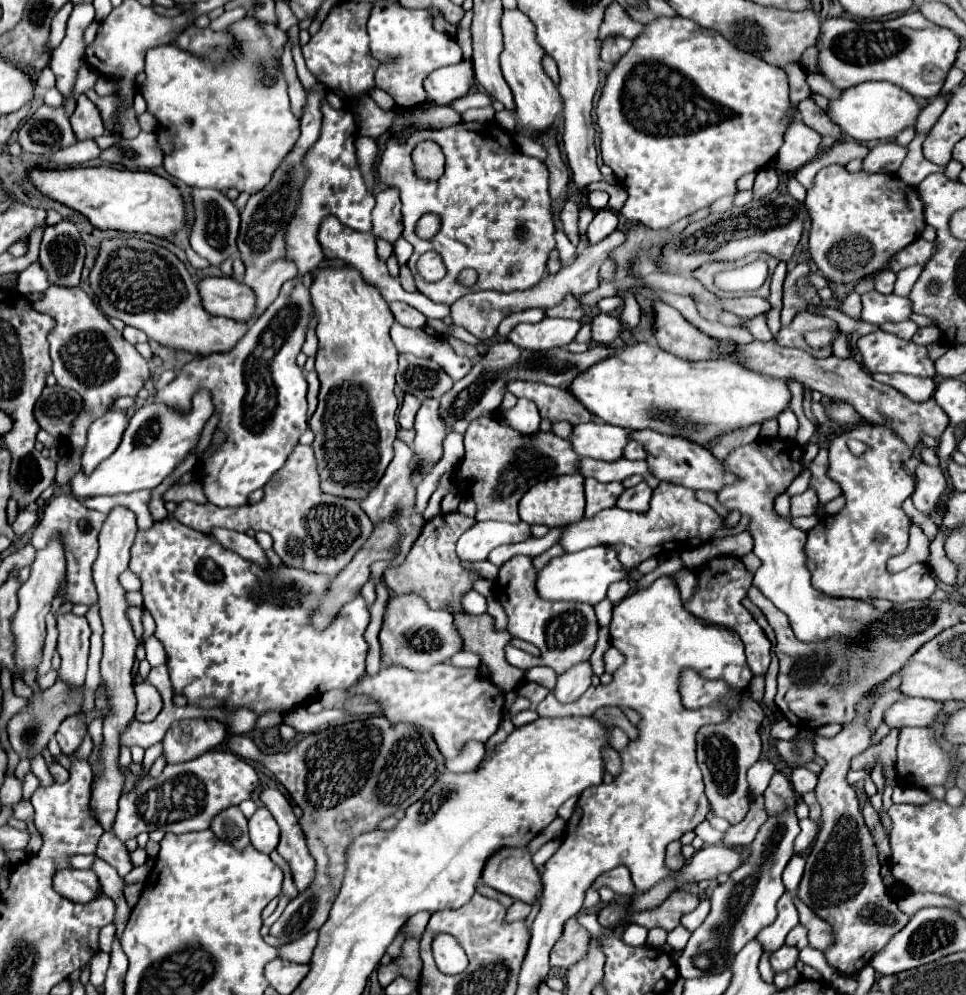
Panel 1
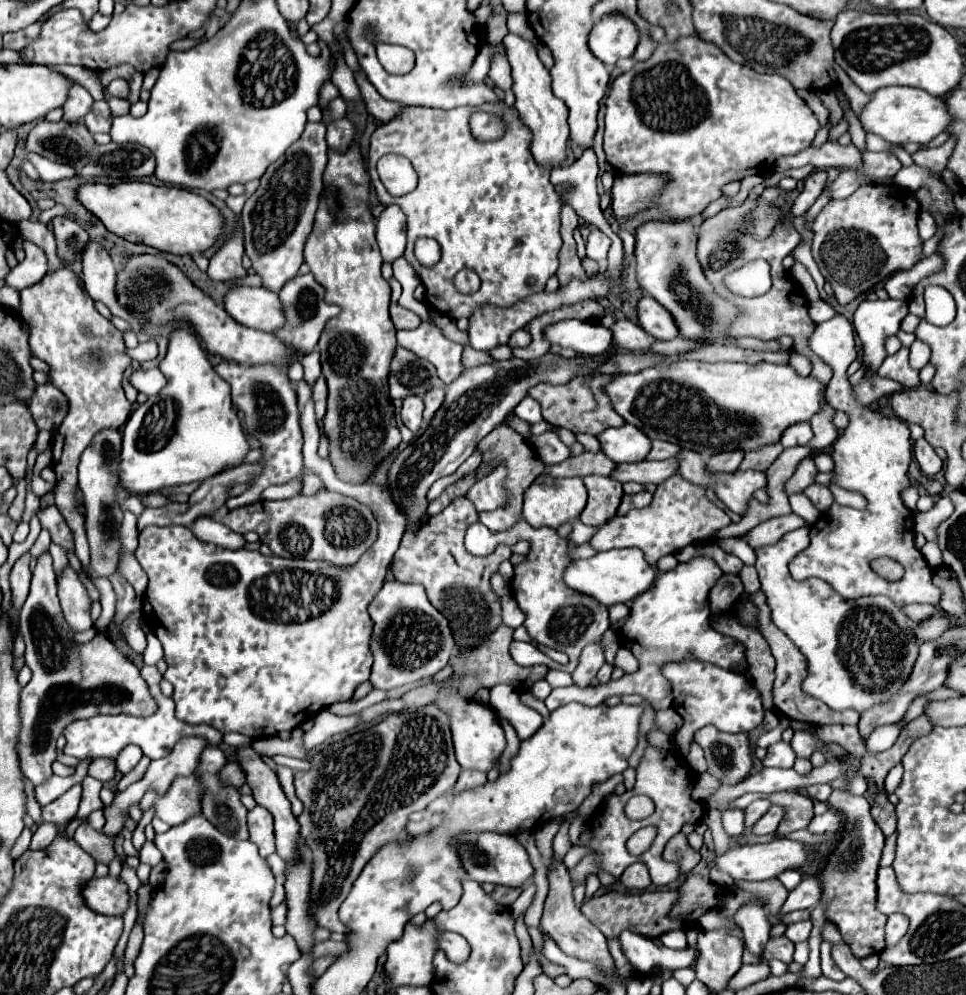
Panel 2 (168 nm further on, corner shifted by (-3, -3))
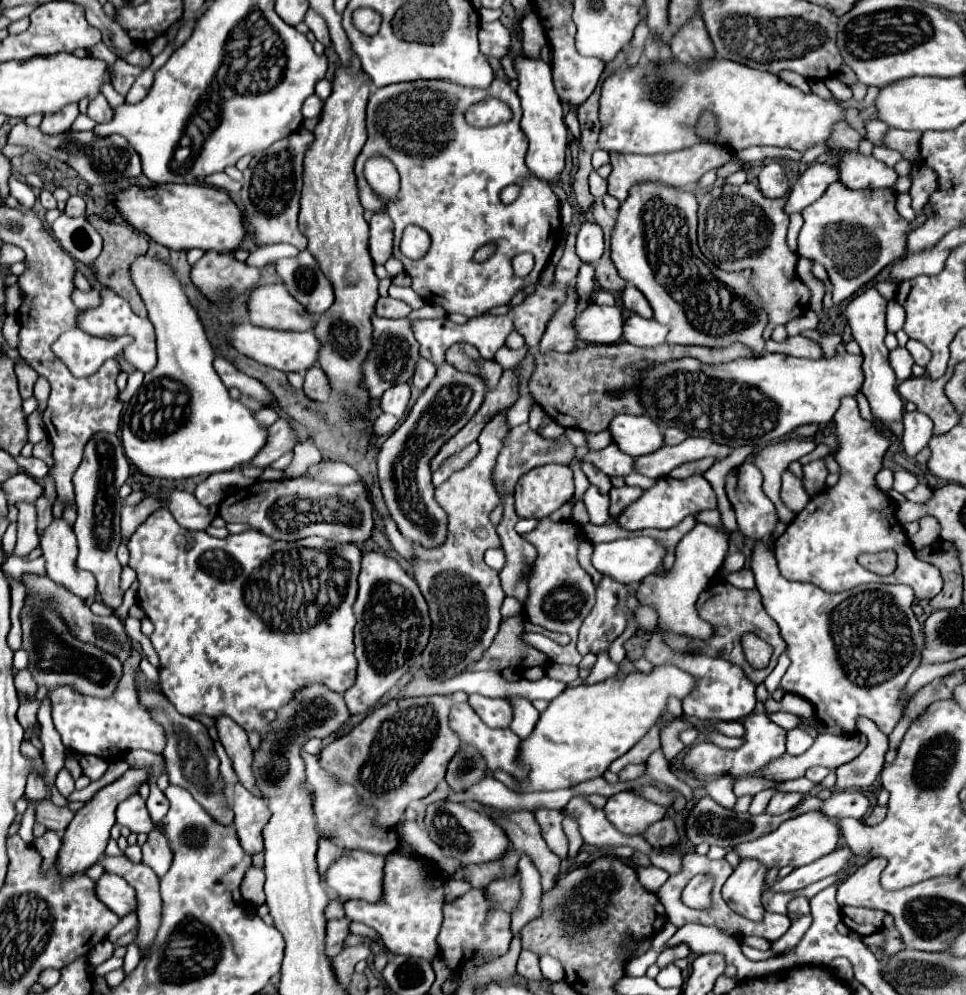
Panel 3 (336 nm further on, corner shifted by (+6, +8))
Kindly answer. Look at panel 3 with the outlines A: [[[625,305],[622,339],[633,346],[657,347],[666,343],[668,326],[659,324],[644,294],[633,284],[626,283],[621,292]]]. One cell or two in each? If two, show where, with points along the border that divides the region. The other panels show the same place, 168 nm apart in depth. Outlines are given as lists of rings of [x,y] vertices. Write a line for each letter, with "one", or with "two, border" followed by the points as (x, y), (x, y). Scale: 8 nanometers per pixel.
A: two, border (627, 314), (634, 312), (643, 317), (653, 319)

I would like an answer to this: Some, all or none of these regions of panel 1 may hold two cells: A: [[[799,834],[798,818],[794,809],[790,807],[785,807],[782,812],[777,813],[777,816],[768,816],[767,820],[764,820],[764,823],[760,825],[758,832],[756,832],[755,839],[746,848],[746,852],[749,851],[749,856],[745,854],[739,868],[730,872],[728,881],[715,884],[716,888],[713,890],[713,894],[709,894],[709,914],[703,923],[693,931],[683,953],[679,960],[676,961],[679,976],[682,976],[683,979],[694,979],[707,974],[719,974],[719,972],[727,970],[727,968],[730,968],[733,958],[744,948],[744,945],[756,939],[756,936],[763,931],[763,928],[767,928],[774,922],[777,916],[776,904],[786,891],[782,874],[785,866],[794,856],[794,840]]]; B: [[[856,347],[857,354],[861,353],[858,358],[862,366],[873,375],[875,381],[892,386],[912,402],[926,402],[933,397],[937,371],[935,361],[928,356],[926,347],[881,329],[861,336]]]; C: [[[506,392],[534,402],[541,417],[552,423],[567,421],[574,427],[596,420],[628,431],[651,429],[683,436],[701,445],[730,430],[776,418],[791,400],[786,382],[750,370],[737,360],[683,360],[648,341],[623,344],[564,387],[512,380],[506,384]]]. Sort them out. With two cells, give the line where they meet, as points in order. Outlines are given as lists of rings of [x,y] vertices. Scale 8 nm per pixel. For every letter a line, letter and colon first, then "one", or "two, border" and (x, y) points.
A: one
B: two, border (873, 375), (876, 372), (903, 372), (934, 379)
C: two, border (563, 388), (580, 403), (595, 419)

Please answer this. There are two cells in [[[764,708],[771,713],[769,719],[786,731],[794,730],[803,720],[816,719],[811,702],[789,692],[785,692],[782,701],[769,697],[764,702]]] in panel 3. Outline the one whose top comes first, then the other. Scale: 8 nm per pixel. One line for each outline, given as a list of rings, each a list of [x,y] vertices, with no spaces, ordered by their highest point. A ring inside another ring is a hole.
[[[785,692],[782,701],[775,701],[772,697],[769,697],[764,702],[764,708],[770,713],[788,712],[795,714],[803,720],[816,719],[811,702],[801,696],[797,696],[797,694],[791,694],[789,692]]]
[[[775,712],[769,715],[769,719],[775,724],[779,725],[780,728],[783,728],[786,731],[794,730],[795,727],[798,727],[800,722],[803,719],[800,716],[796,716],[795,714],[791,714],[788,712]]]

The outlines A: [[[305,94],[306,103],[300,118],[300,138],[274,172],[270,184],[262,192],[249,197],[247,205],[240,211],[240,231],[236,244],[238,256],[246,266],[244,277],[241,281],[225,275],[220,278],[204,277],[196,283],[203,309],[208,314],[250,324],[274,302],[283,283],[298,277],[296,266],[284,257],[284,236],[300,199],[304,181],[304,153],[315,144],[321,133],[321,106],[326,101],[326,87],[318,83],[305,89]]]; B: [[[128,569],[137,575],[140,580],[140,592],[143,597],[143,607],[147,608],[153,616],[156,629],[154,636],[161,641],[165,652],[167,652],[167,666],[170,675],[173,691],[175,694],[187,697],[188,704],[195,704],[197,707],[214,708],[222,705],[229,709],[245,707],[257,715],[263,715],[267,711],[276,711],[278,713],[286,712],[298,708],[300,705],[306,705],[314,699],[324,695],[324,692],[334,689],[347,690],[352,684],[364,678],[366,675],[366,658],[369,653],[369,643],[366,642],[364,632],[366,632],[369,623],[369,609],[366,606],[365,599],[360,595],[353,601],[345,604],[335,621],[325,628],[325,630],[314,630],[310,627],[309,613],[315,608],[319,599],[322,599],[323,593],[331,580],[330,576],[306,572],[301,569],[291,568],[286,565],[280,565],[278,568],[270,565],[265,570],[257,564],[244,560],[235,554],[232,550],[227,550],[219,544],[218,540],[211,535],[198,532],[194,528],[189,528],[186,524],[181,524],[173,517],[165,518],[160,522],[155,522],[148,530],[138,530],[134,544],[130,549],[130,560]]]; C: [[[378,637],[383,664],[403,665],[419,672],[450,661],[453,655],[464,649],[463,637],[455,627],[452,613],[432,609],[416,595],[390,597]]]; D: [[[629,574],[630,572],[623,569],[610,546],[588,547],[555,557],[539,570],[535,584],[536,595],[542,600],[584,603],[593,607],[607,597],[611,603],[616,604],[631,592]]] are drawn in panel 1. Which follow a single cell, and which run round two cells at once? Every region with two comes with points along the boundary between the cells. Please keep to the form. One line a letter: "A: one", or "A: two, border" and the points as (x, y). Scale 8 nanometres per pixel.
A: two, border (241, 280), (251, 290), (255, 299), (251, 315), (252, 320)
B: one
C: one
D: two, border (627, 579), (618, 579), (611, 583), (606, 591), (606, 596)

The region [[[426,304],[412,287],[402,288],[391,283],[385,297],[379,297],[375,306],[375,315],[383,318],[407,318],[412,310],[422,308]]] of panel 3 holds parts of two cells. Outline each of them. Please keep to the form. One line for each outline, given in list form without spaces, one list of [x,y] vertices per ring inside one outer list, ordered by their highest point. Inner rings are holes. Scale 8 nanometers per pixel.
[[[391,283],[387,290],[387,295],[406,302],[412,310],[420,309],[426,304],[425,300],[419,294],[416,294],[411,286],[402,288]]]
[[[390,295],[379,297],[375,306],[375,315],[383,318],[407,318],[410,312],[412,312],[412,308],[406,302],[393,297],[391,298]]]

